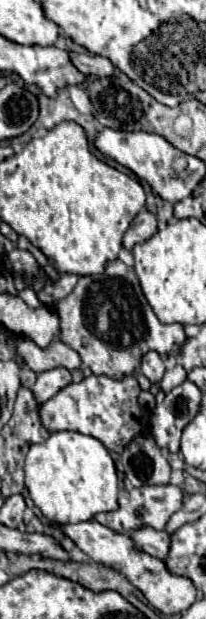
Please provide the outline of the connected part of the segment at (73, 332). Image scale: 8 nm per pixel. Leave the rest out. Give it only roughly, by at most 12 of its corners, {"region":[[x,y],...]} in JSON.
{"region":[[112,260],[56,306],[92,374],[124,378],[186,340]]}

